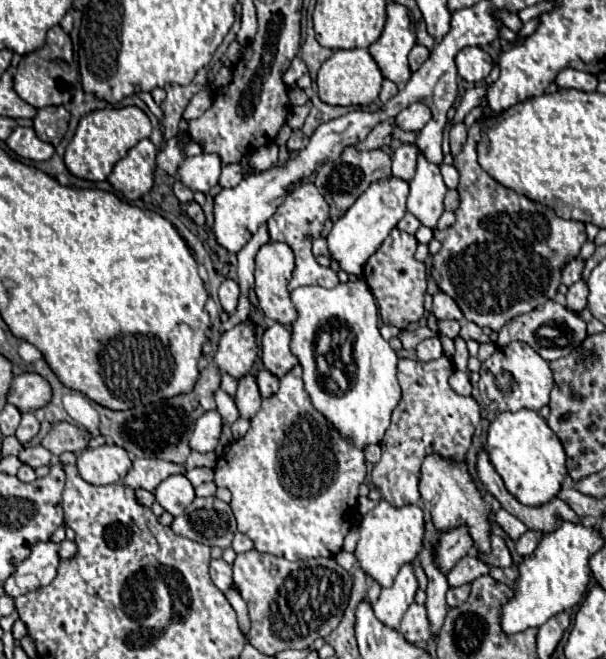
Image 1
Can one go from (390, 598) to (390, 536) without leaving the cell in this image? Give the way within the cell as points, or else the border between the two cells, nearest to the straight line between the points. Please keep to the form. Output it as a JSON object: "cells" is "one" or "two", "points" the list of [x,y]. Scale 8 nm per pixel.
{"cells":"two","points":[[383,588],[393,585],[401,566],[404,566],[406,563],[414,563]]}

